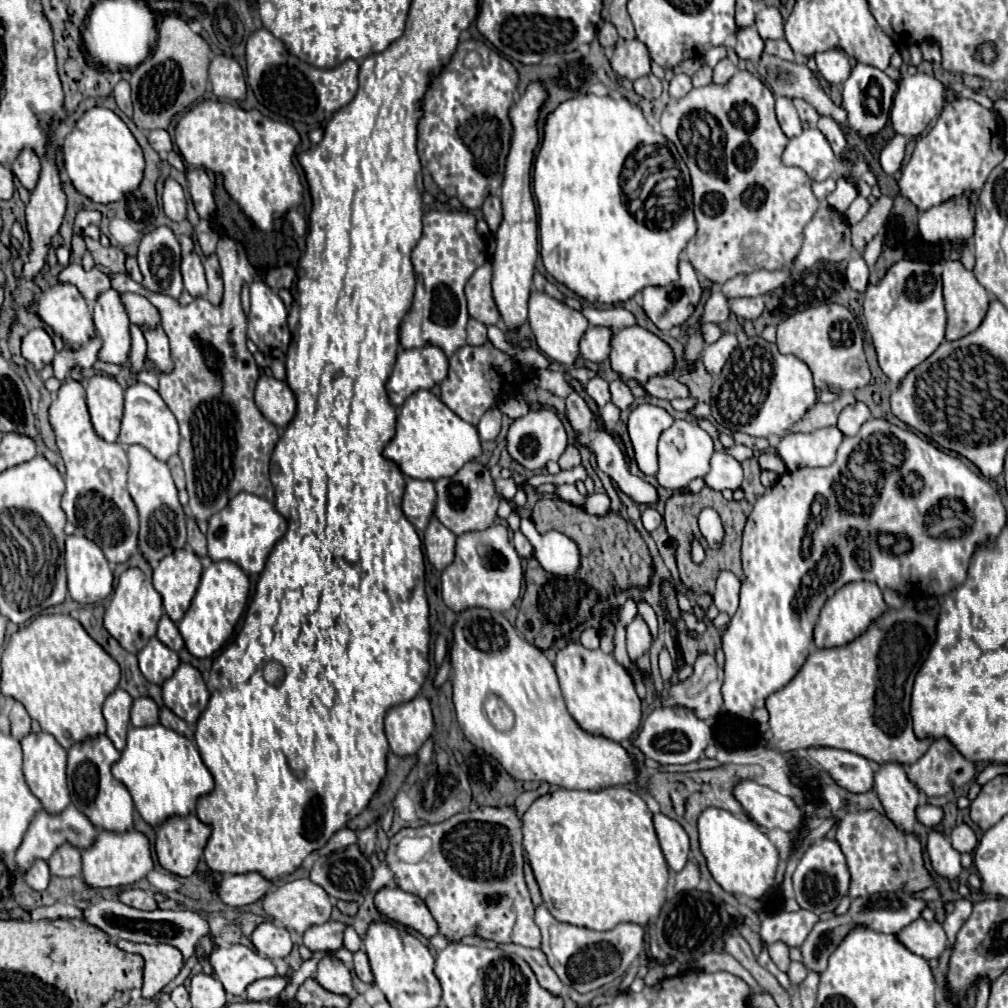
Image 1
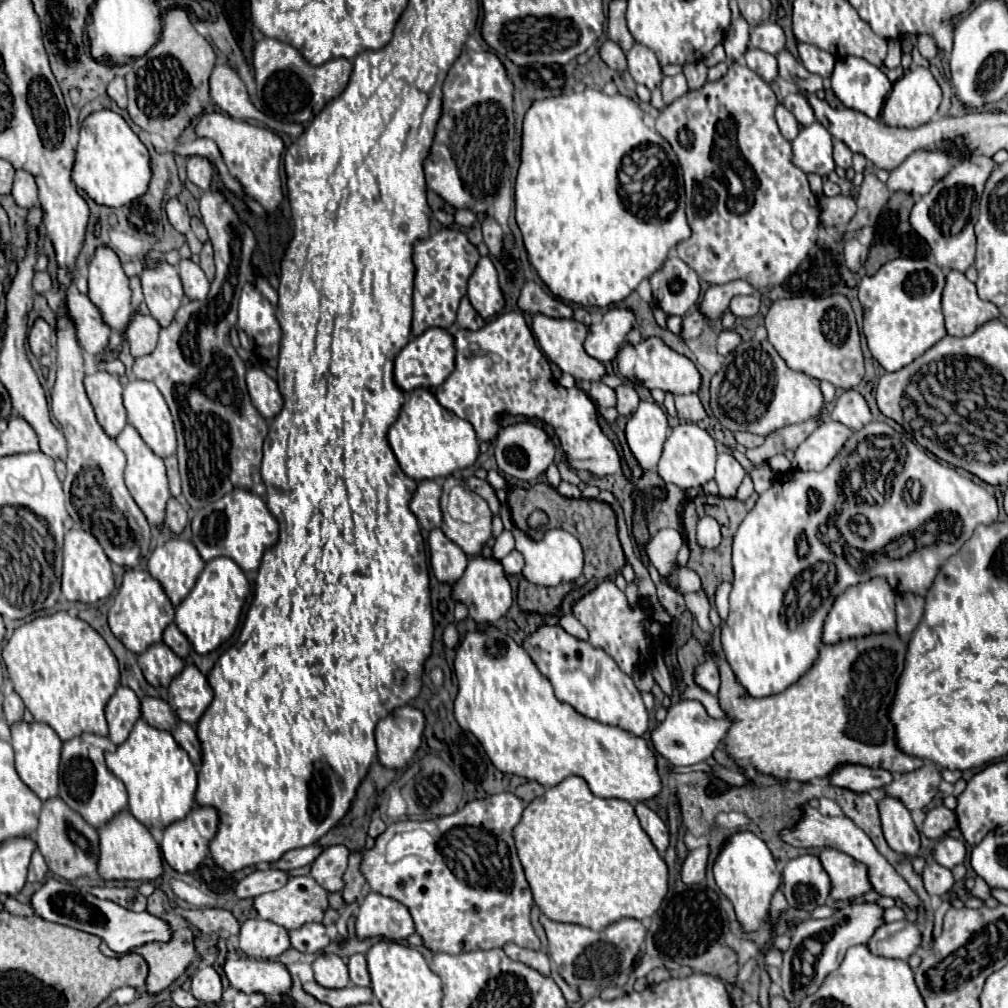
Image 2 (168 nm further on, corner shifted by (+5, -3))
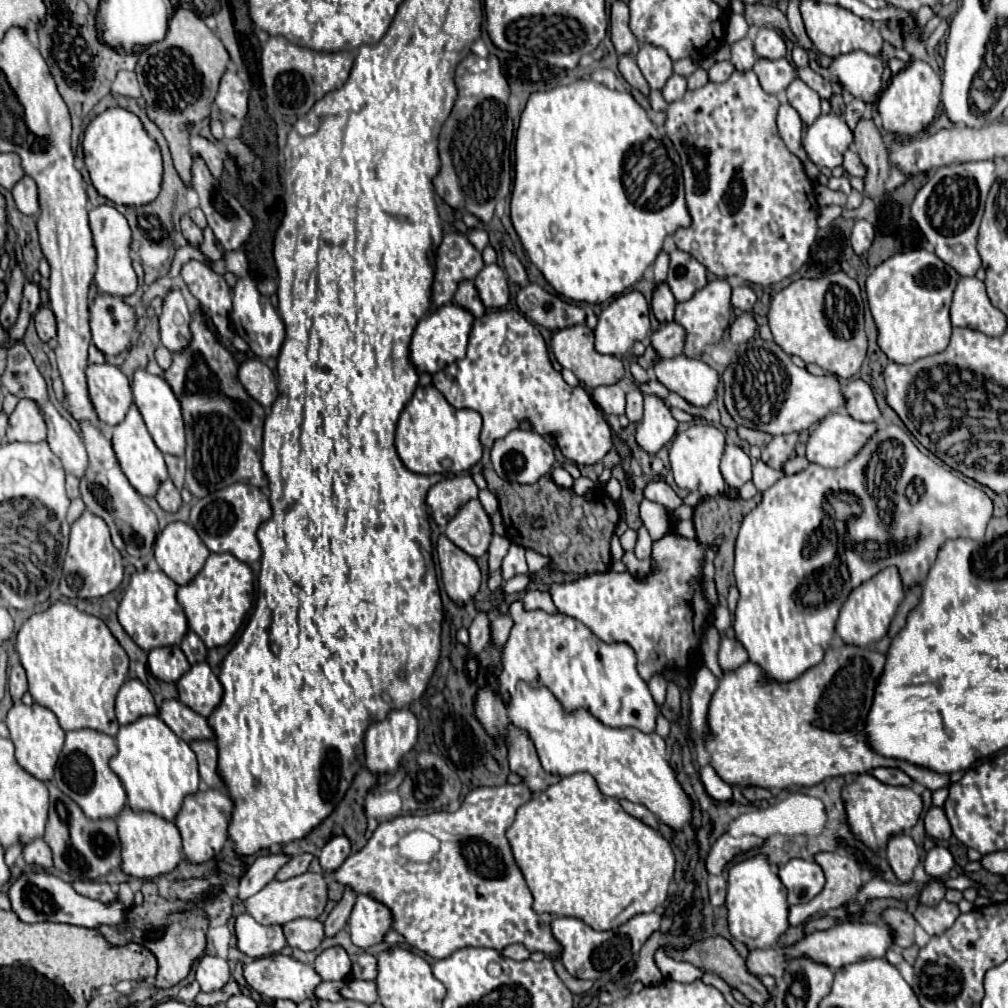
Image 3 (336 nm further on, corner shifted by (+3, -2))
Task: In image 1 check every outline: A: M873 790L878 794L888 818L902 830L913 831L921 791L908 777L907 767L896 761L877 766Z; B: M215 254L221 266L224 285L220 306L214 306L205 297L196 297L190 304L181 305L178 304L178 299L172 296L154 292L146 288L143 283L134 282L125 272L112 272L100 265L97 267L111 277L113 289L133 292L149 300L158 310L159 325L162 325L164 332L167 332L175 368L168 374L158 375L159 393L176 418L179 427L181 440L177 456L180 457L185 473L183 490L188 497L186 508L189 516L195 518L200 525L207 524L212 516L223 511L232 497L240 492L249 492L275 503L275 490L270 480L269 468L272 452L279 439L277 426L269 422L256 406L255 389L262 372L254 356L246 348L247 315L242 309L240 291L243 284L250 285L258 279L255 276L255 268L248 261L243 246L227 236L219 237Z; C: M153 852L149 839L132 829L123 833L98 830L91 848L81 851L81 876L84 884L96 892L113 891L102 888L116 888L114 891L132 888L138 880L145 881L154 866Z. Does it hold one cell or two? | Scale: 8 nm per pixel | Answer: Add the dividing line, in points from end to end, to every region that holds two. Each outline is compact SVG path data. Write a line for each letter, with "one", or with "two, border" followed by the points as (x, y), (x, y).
A: one
B: one
C: one

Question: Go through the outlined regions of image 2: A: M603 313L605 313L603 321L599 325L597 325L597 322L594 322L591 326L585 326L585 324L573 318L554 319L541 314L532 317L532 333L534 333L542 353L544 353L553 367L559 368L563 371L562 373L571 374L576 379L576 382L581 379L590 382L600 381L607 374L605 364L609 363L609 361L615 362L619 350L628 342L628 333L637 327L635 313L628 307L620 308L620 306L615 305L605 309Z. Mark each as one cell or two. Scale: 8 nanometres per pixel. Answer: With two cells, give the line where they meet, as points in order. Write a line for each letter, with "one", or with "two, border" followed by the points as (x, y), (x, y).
A: two, border (588, 326), (586, 337), (583, 341), (583, 348), (604, 364)

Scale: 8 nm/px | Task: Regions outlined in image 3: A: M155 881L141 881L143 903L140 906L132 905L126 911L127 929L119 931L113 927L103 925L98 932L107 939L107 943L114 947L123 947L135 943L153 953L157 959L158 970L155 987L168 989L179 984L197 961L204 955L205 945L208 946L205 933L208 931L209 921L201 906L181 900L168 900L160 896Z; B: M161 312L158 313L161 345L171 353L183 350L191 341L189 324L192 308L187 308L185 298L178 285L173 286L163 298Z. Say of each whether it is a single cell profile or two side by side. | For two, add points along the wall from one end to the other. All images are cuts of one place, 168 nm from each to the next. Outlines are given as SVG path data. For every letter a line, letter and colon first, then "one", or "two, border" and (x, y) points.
A: one
B: one

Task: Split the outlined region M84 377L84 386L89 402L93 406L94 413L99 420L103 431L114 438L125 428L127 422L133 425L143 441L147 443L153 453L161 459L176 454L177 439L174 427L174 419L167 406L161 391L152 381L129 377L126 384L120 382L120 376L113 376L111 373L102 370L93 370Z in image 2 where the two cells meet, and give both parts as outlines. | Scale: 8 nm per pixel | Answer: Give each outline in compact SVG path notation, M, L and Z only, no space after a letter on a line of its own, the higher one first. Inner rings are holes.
M93 370L84 377L89 402L103 431L114 438L127 425L127 413L123 402L124 386L120 376L102 370Z
M129 377L128 382L123 385L124 391L123 402L127 413L127 422L133 425L143 441L147 443L153 453L157 454L161 459L165 459L170 455L176 454L177 439L174 427L174 419L167 406L161 391L157 389L157 385L152 381Z

